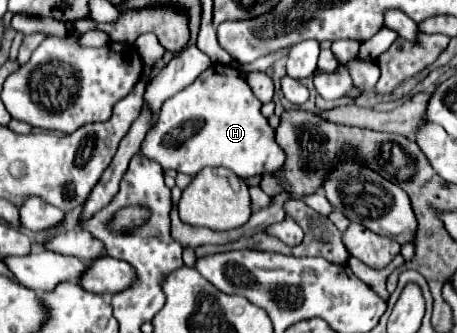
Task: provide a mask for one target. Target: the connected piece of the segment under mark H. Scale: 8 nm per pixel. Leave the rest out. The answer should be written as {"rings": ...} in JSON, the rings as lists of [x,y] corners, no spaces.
{"rings":[[[211,64],[193,84],[185,86],[163,104],[155,128],[147,132],[141,144],[141,152],[147,158],[159,162],[163,170],[177,170],[189,176],[197,176],[207,166],[213,168],[223,166],[233,170],[239,178],[251,178],[251,176],[275,174],[285,164],[285,152],[275,142],[275,130],[261,114],[261,102],[253,96],[245,76],[239,70],[221,64]]]}

